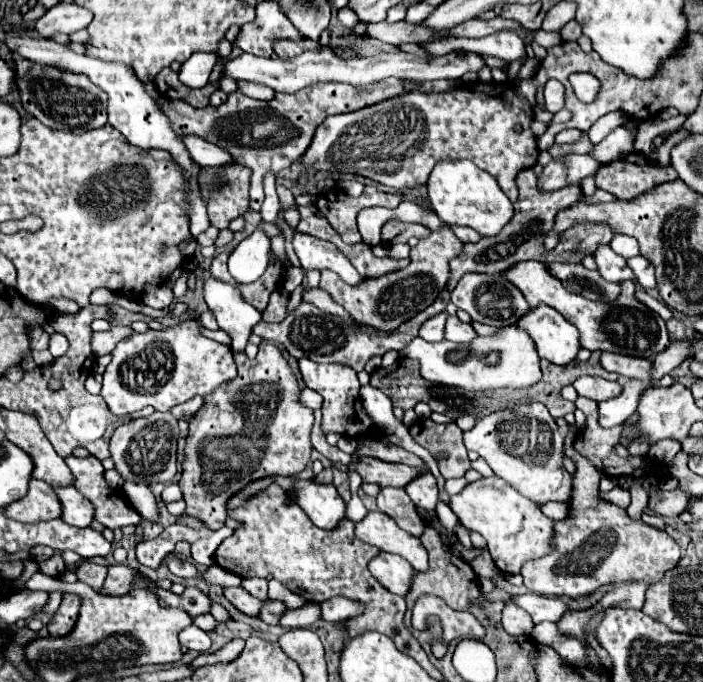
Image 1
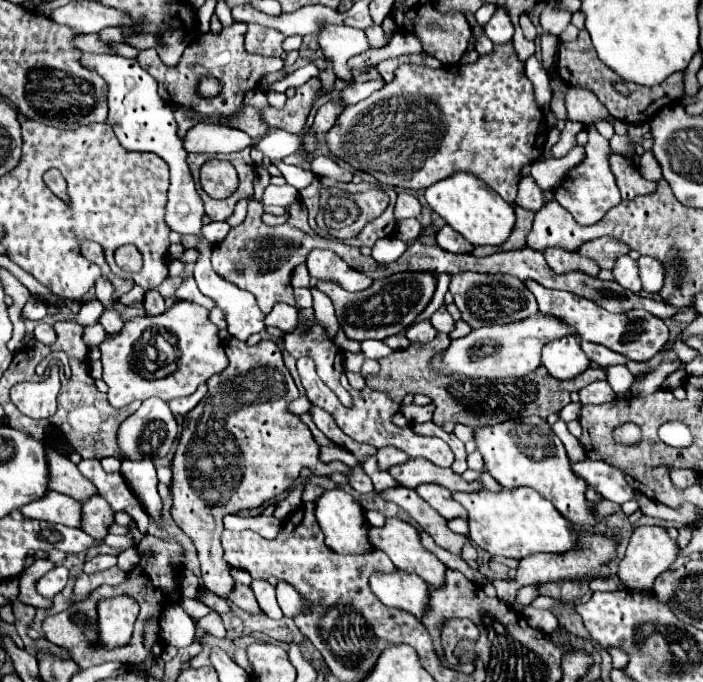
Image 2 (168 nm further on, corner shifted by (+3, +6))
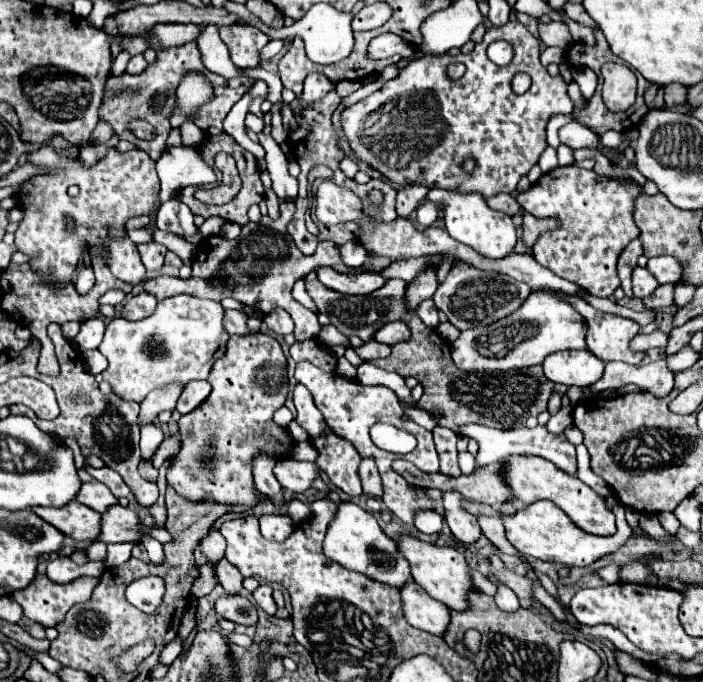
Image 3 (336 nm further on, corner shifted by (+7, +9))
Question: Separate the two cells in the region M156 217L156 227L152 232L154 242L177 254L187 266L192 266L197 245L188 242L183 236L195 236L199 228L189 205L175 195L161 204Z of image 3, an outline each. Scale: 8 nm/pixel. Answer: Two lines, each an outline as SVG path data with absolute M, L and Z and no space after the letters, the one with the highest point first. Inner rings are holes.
M178 195L163 202L156 217L155 225L158 230L178 236L195 236L199 229L195 224L195 215L191 213L189 205L182 202Z
M154 227L152 233L154 242L165 246L167 251L170 250L170 252L177 254L187 266L193 265L197 245L188 242L181 235L158 230L157 227Z

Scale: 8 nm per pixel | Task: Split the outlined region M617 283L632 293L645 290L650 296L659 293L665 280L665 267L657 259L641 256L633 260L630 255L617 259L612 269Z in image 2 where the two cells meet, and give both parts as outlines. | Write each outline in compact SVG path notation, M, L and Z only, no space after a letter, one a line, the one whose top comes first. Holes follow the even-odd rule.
M630 255L619 257L612 272L616 279L615 282L619 283L624 289L636 294L642 291L638 264L636 263L636 260L633 260L633 258L630 257Z
M641 256L636 260L642 282L642 290L650 296L659 293L665 280L665 267L657 259L649 256Z

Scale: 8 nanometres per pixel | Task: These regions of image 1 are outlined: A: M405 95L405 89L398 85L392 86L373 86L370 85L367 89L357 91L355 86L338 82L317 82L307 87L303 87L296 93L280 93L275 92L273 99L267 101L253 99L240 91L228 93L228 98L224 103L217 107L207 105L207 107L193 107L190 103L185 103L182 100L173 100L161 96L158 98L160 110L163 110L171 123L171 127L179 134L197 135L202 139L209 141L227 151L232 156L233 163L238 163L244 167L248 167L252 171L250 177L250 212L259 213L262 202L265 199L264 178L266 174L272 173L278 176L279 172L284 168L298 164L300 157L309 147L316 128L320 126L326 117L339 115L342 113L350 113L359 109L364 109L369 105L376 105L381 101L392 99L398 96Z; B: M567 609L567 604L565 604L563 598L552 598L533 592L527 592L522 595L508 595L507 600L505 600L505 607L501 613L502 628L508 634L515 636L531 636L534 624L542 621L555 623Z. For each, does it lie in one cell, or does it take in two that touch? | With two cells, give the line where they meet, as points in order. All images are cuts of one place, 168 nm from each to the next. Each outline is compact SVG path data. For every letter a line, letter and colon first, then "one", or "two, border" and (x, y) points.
A: one
B: two, border (505, 605), (512, 603), (521, 607), (534, 623)

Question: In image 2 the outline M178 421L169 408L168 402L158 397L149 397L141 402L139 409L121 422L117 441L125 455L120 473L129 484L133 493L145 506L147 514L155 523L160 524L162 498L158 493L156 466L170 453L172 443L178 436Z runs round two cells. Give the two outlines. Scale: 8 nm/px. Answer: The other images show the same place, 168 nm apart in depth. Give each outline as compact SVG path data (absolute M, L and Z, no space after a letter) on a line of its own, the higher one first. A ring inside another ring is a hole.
M158 397L145 399L135 413L126 416L118 430L117 441L125 459L142 461L142 459L151 458L154 463L161 463L161 460L170 453L171 445L178 436L177 422L168 402Z
M145 458L142 461L124 459L120 467L120 473L136 497L143 503L150 518L155 523L160 524L162 498L157 491L156 466L157 463L154 463L151 458Z

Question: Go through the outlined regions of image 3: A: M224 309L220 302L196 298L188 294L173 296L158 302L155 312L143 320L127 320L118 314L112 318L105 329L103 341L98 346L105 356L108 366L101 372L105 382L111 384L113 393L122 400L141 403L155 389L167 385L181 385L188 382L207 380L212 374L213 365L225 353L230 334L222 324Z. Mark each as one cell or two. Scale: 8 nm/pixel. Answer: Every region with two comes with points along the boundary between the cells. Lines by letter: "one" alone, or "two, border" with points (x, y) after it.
A: one

